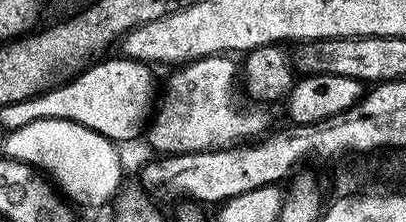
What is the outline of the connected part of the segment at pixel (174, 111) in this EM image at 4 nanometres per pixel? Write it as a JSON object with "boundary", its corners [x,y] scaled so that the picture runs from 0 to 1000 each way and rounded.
{"boundary":[[[554,243],[505,252],[498,270],[478,270],[429,320],[436,329],[409,369],[406,437],[394,437],[382,518],[362,577],[367,649],[387,680],[379,689],[438,703],[463,685],[527,685],[542,667],[631,635],[665,590],[663,505],[653,491],[660,482],[635,477],[608,446],[606,419],[589,392],[586,293],[581,306],[564,270],[571,266]]]}

